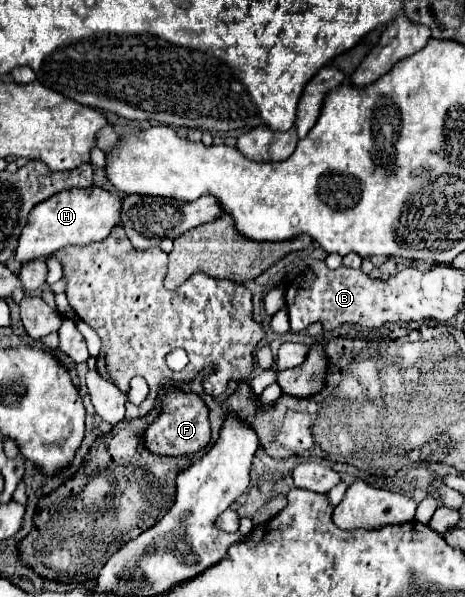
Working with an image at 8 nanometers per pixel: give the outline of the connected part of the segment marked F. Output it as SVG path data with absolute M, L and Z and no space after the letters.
M181 386L165 388L165 394L161 396L159 416L149 424L149 428L145 428L143 438L145 446L153 450L153 454L161 456L185 456L203 450L211 440L209 408L205 400L195 392L183 392Z

